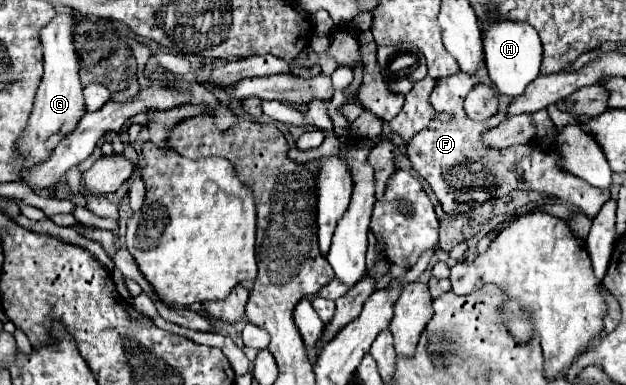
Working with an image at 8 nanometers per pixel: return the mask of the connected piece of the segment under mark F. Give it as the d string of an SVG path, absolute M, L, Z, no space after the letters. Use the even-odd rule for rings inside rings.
M481 62L475 76L459 72L457 76L439 78L435 90L431 92L431 106L437 112L449 112L453 114L451 122L431 120L427 128L417 132L407 142L409 160L419 176L427 180L431 190L435 192L439 204L443 206L443 212L449 216L459 216L469 210L473 210L473 204L483 204L493 198L509 196L513 190L525 190L525 192L547 192L563 202L573 204L575 208L583 210L589 218L595 218L601 206L609 200L609 190L597 190L595 186L589 186L585 180L565 172L563 160L557 150L543 148L539 142L527 142L527 144L515 144L503 150L489 148L483 144L483 134L497 124L501 124L507 118L507 106L511 104L509 96L499 96L499 112L489 118L487 122L473 122L465 110L463 100L467 92L479 82L489 82L489 74L485 68L485 62Z

